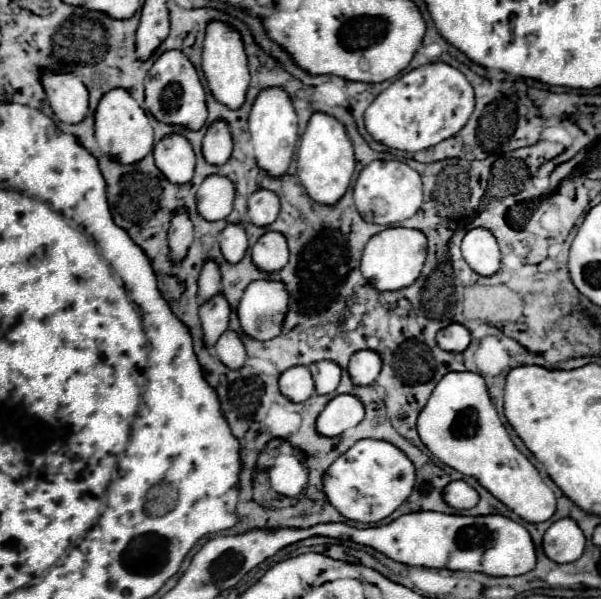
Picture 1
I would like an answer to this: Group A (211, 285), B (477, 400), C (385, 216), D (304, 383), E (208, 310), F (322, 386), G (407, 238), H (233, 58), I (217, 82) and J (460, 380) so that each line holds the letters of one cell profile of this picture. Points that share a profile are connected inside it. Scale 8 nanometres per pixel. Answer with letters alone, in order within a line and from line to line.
A
B J
C
D
E
F
G
H I

